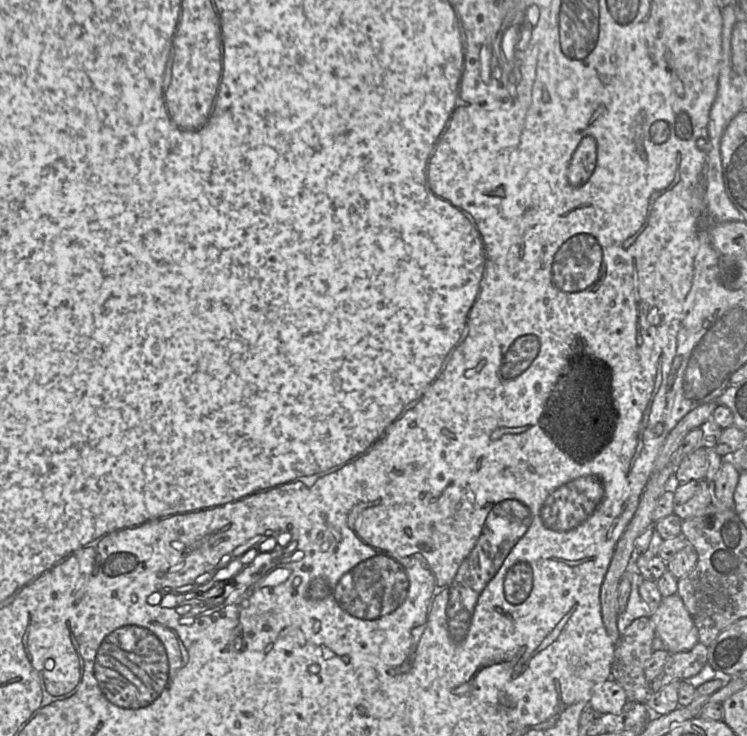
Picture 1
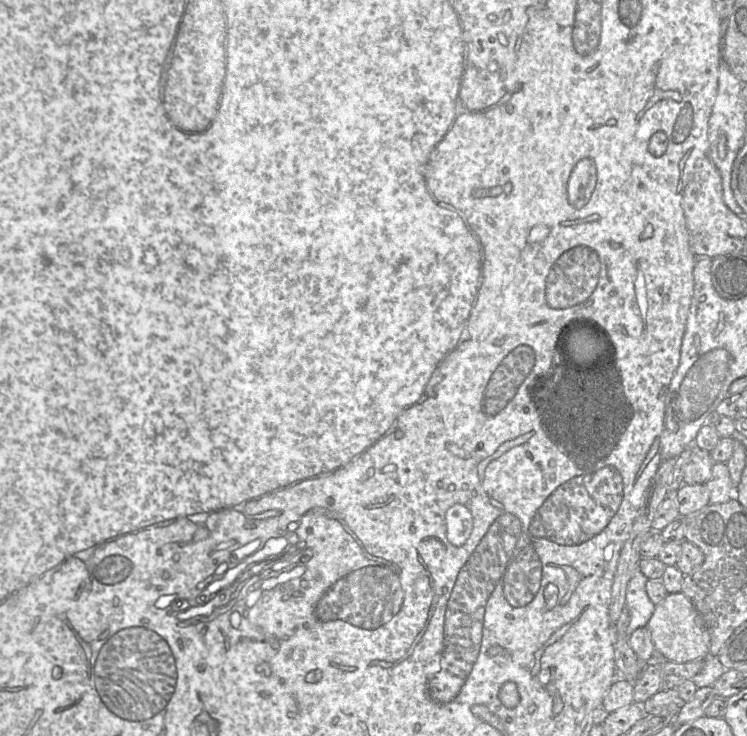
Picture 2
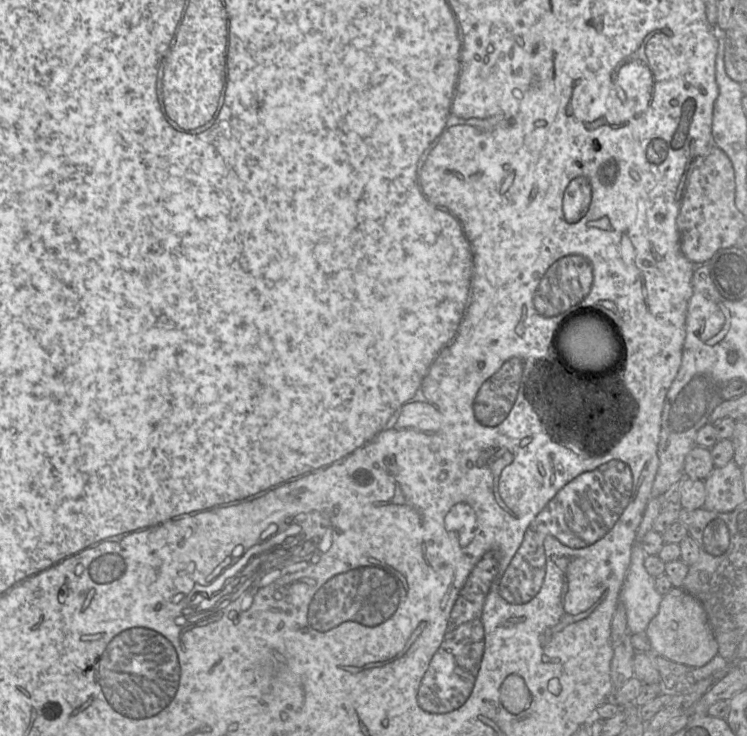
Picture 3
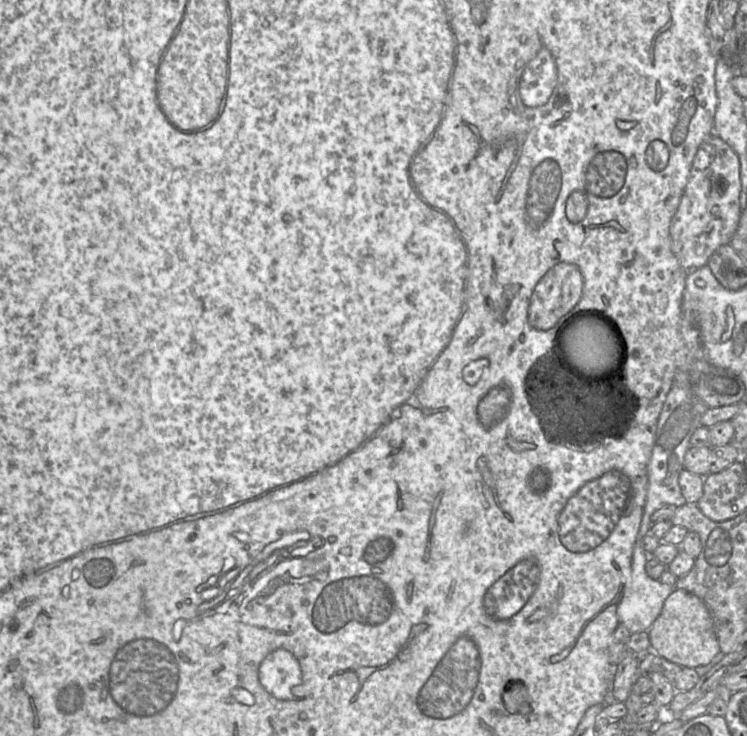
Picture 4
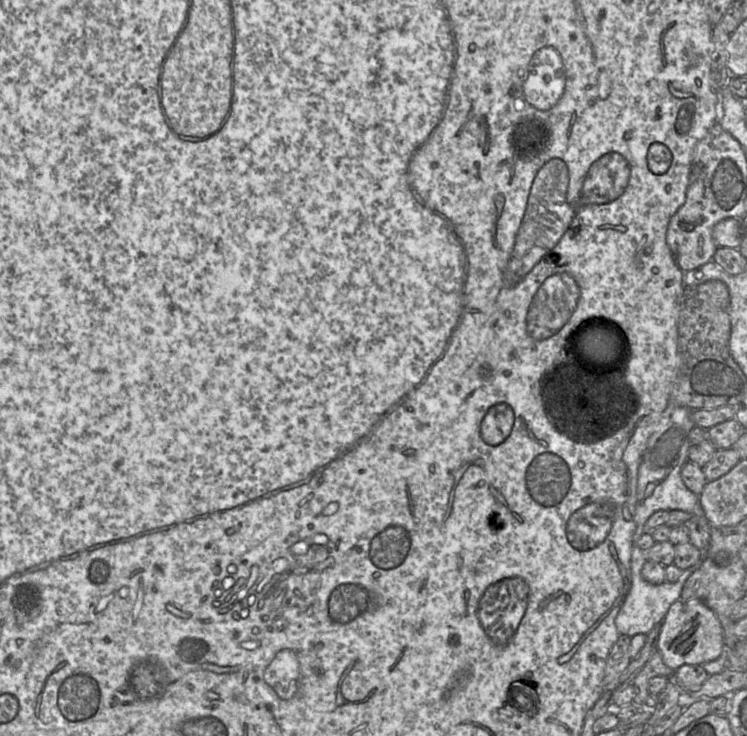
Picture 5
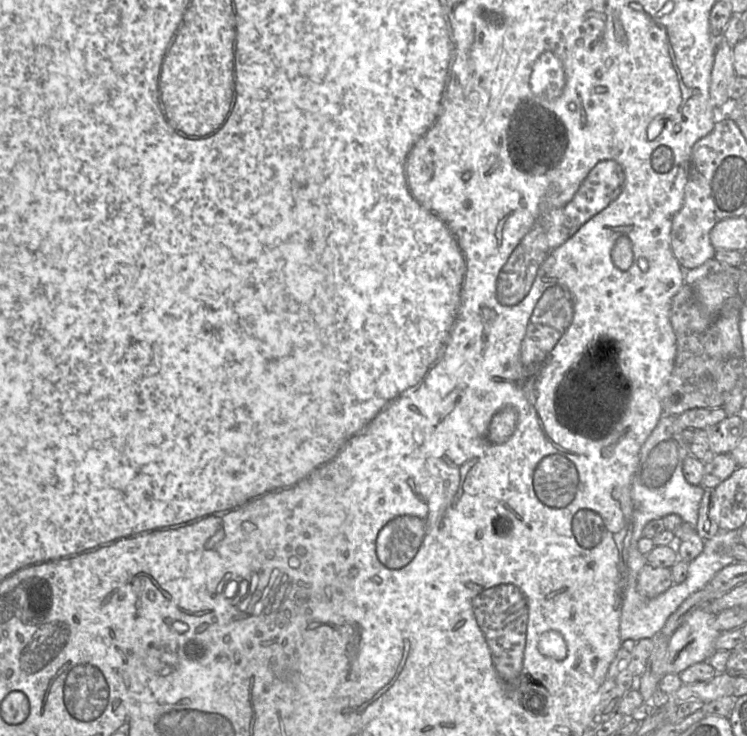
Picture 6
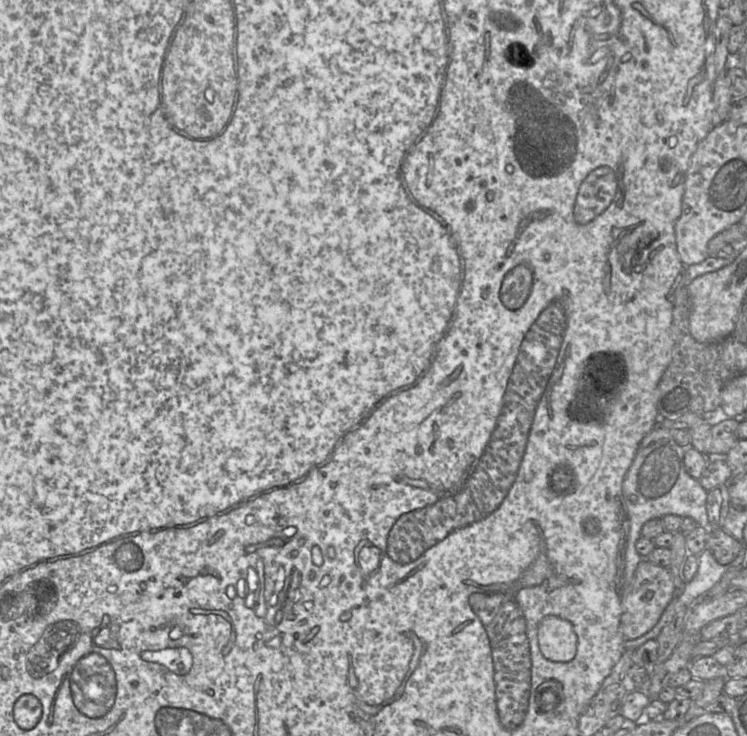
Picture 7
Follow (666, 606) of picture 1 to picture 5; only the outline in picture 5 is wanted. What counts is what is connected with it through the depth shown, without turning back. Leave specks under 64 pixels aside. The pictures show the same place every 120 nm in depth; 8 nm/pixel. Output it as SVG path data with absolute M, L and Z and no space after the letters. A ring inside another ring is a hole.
M679 599L661 623L657 650L672 670L683 665L702 665L716 660L726 650L724 632L716 614L699 599Z

